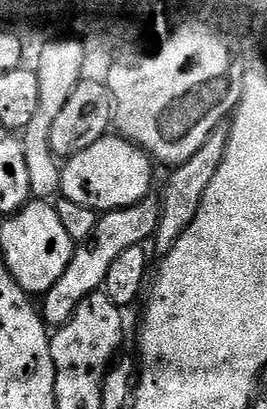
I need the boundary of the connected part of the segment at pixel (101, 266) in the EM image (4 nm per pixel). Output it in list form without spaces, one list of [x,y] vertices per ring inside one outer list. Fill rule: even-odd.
[[[152,197],[117,211],[103,212],[96,220],[94,233],[90,233],[87,241],[73,250],[70,265],[66,265],[66,273],[62,273],[58,285],[54,285],[43,295],[42,314],[45,324],[55,329],[70,321],[80,302],[103,288],[106,273],[110,273],[110,265],[114,265],[114,260],[126,253],[126,249],[147,244],[147,239],[149,242],[155,236],[159,220],[160,204]]]

